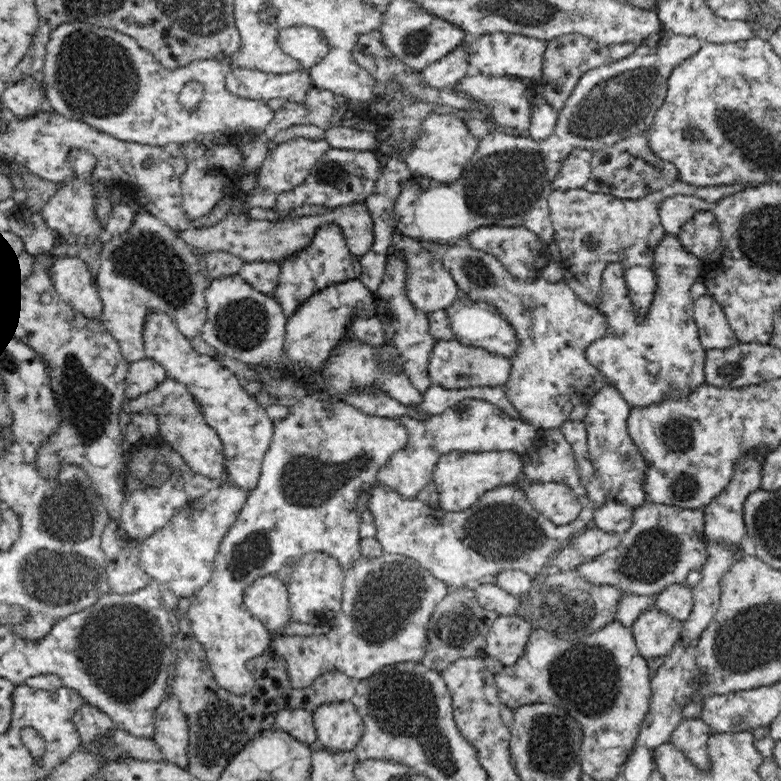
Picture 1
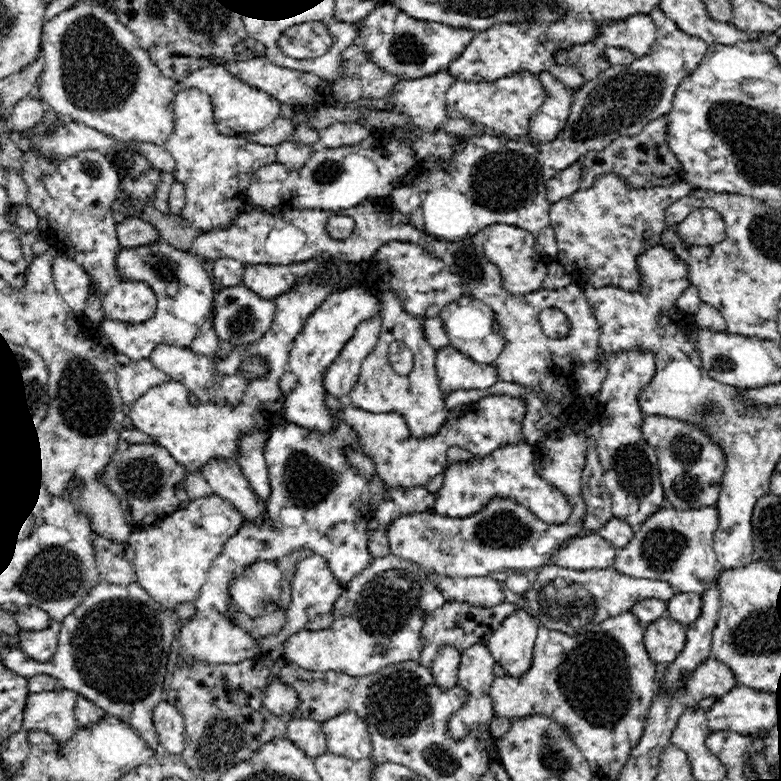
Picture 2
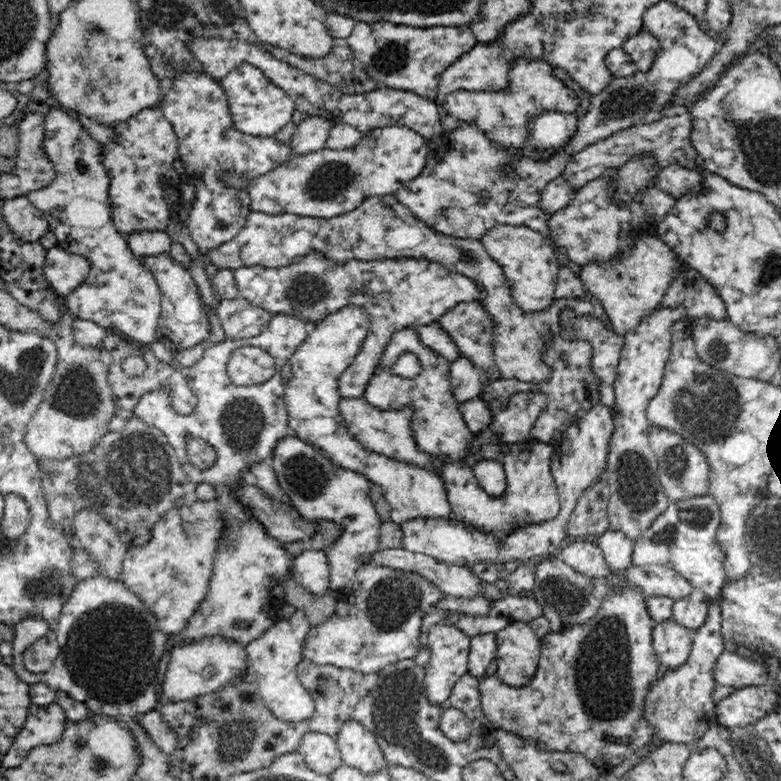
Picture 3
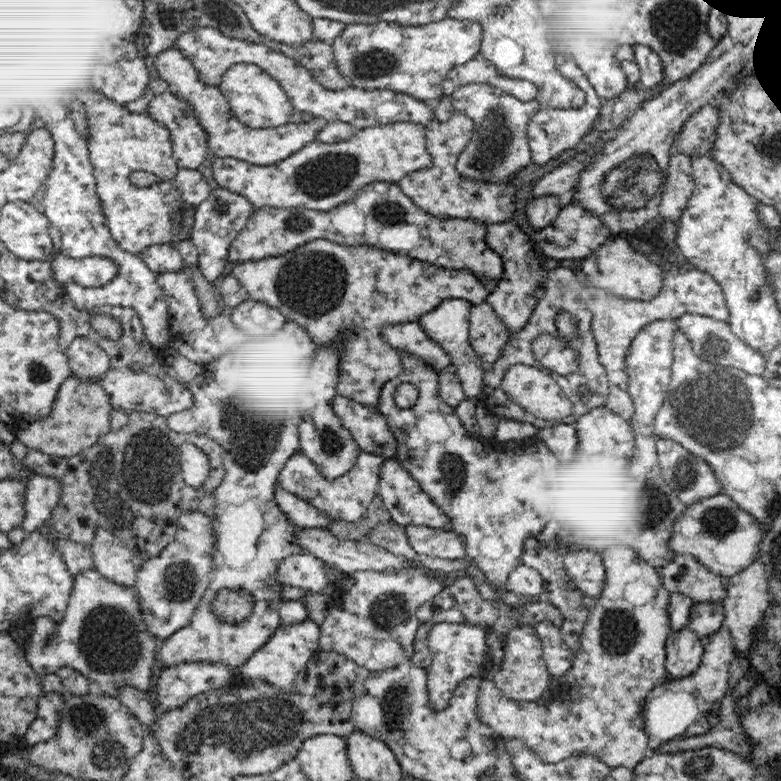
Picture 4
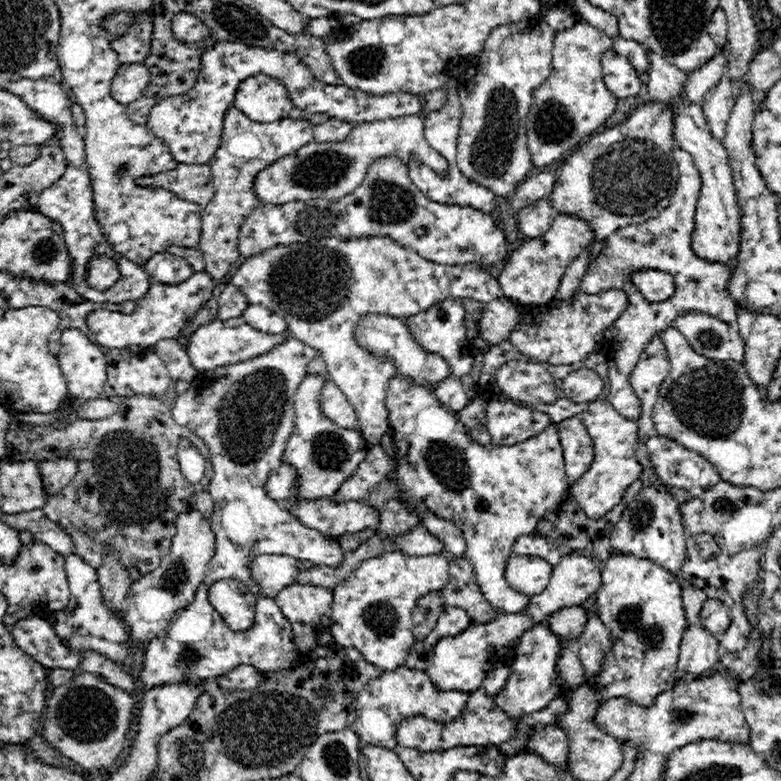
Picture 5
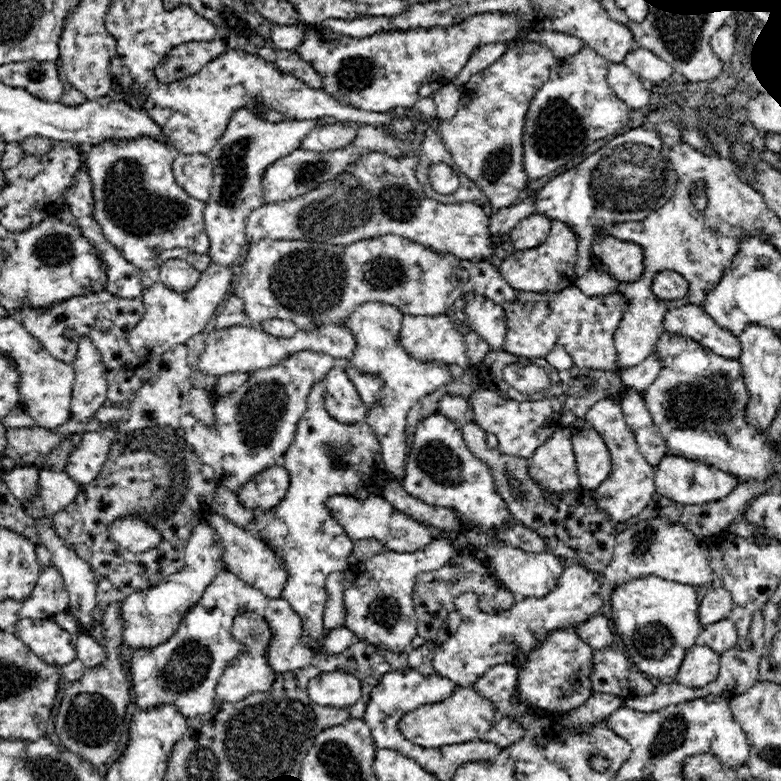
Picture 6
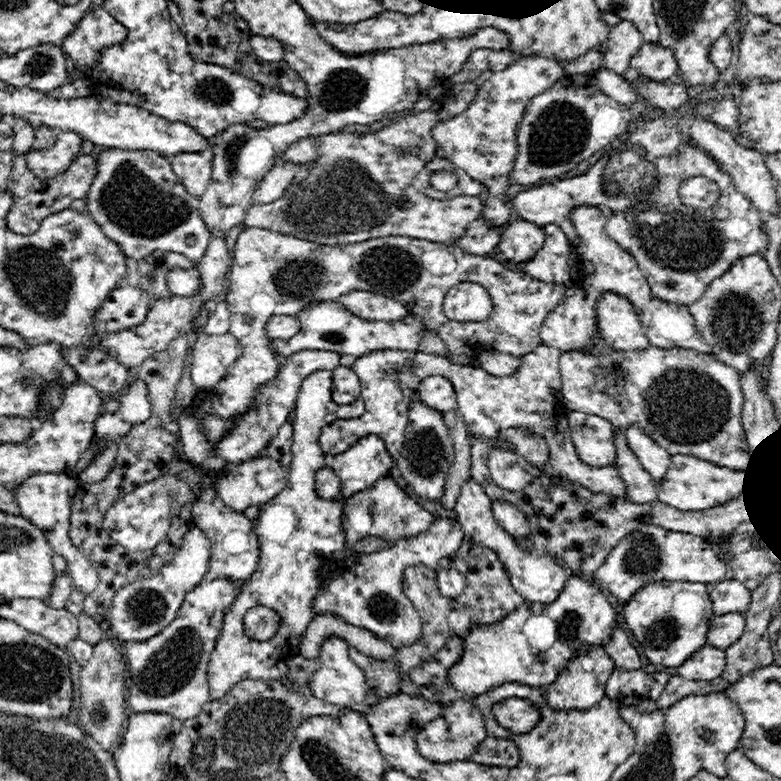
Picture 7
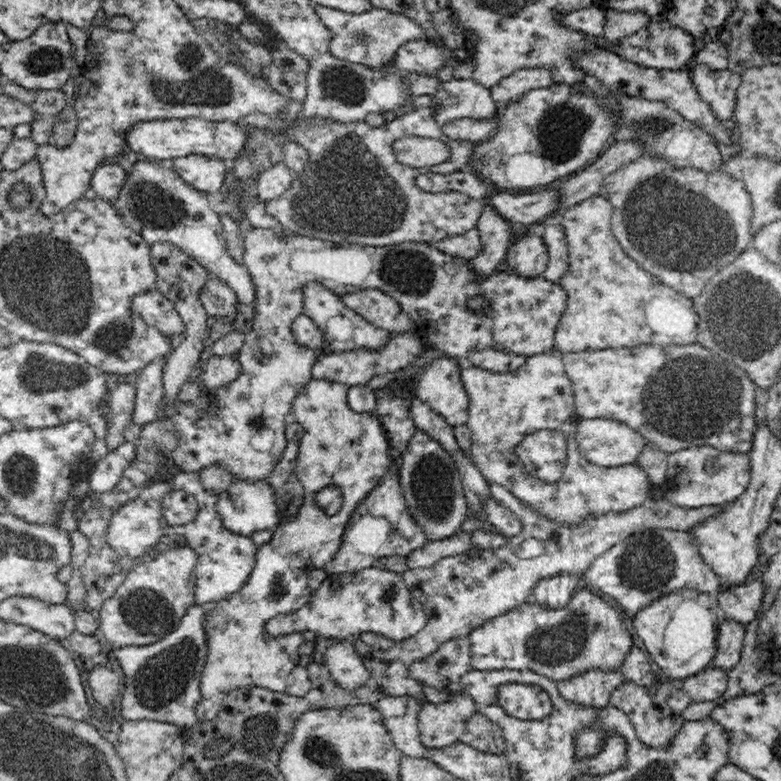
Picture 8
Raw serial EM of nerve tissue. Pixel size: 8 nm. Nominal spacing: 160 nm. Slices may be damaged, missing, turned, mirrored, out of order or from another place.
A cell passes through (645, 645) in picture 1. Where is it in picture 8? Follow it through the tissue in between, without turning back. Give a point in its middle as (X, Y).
(709, 686)

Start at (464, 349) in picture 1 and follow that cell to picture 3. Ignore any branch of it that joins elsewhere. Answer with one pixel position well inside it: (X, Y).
(467, 380)

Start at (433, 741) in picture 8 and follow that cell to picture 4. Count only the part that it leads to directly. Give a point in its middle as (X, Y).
(597, 708)

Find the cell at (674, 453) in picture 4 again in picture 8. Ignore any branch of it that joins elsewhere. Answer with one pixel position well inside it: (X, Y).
(701, 476)

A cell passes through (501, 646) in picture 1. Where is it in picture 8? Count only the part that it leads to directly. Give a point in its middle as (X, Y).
(594, 690)

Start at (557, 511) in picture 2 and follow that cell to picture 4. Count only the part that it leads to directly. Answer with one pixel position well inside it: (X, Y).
(498, 494)

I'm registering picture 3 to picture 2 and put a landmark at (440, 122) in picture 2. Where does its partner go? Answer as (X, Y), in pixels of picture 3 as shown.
(440, 125)

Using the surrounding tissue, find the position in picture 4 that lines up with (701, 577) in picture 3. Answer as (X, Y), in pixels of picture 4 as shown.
(709, 579)

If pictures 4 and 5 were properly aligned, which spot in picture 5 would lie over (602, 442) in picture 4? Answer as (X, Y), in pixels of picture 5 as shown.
(599, 435)

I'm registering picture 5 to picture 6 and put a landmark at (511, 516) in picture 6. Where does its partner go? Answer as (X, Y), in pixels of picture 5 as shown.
(511, 512)

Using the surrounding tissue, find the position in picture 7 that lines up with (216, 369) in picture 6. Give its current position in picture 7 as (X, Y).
(210, 364)

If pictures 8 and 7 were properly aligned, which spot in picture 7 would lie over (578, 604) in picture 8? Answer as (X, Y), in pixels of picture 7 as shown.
(579, 605)

